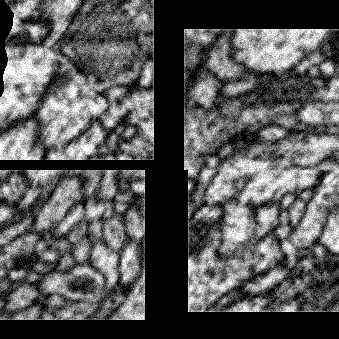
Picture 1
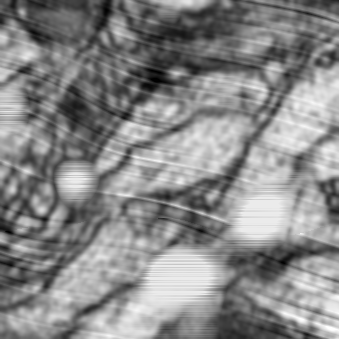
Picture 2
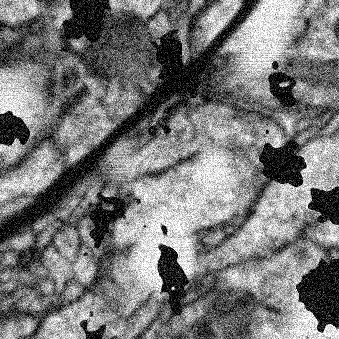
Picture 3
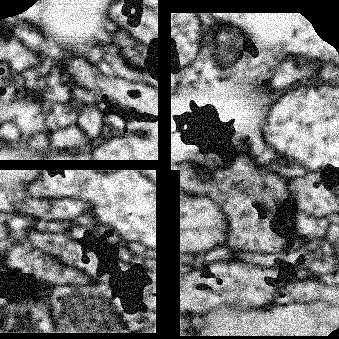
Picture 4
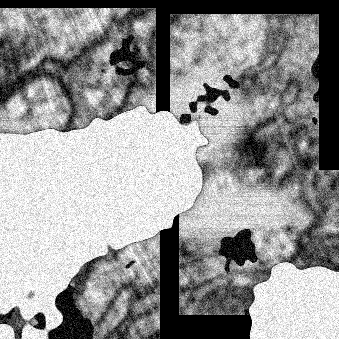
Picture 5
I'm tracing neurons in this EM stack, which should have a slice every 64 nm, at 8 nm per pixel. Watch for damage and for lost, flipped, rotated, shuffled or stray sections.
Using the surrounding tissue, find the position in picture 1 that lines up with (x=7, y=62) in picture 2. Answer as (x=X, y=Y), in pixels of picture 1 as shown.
(x=77, y=116)

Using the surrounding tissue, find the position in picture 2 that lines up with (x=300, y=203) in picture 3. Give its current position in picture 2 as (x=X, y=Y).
(x=285, y=151)

